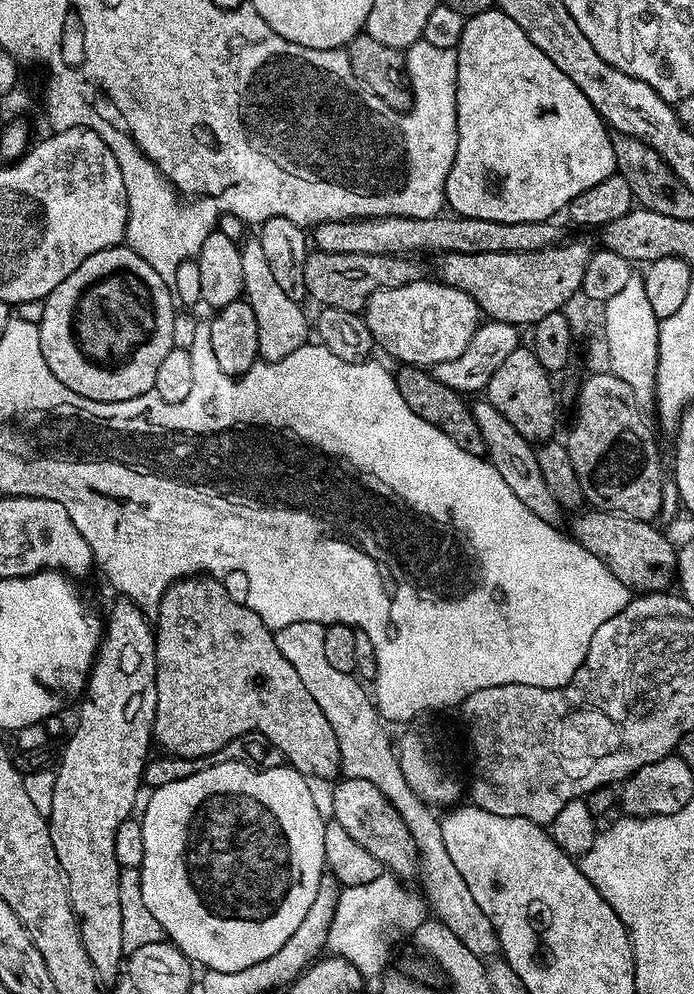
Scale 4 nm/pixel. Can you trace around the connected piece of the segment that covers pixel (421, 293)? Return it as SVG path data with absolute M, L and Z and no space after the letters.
M423 278L408 285L398 286L397 289L380 289L368 299L368 305L362 313L379 351L381 348L382 351L389 352L394 359L401 360L401 365L428 370L433 365L457 358L466 349L471 336L482 323L481 310L474 302L474 298L470 298L470 294L451 288L449 284L432 280Z

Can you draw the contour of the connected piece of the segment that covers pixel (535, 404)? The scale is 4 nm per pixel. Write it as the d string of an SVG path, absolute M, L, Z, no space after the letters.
M519 346L494 371L486 387L486 399L525 439L544 442L556 428L556 396L552 393L552 380L553 377L542 366L542 362L538 362L531 347Z

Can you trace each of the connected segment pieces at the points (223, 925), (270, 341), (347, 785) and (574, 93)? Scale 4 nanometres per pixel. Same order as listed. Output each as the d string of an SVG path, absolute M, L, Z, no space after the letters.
M215 764L198 774L190 774L190 778L182 778L178 782L170 782L161 788L151 789L152 797L144 808L144 816L140 820L142 838L145 842L145 856L138 867L142 900L150 914L164 928L164 935L177 948L184 951L185 956L197 965L204 964L205 969L213 968L223 972L246 970L246 966L254 966L254 962L262 962L270 958L282 947L290 934L298 930L302 918L306 918L306 910L314 903L314 894L318 894L318 882L326 874L324 862L324 825L325 817L320 817L320 808L316 805L316 796L312 793L313 785L291 766L278 768L257 768L251 764Z
M245 239L240 244L240 253L242 254L242 282L244 283L243 299L247 300L254 310L254 319L258 321L259 359L264 362L284 360L286 354L294 354L294 350L309 343L310 316L300 309L301 301L287 297L285 291L277 285L259 240Z
M344 776L335 781L334 787L331 815L345 828L346 834L350 834L350 838L354 838L354 842L369 854L374 854L380 865L396 879L411 881L410 878L419 871L417 847L414 838L410 837L410 830L406 828L406 822L402 820L402 814L390 806L386 794L363 778Z
M489 10L469 16L465 19L462 38L459 46L455 49L458 58L458 82L456 83L456 117L458 118L458 150L454 154L454 162L450 166L450 174L444 183L444 199L447 207L455 215L466 218L482 218L490 222L538 222L539 220L551 221L555 212L563 213L567 209L568 203L582 190L590 190L590 186L598 186L606 178L610 178L616 172L614 162L614 146L610 142L604 144L580 144L576 136L604 136L609 135L610 129L604 123L604 119L598 114L592 116L594 106L588 108L589 104L584 104L584 99L589 97L589 93L584 88L569 84L568 80L560 74L545 59L542 50L530 42L530 38L522 32L521 27L513 18L508 18L506 14L499 10Z

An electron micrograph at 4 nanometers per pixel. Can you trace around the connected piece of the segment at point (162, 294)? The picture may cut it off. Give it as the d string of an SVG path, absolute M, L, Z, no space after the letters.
M117 246L98 250L98 254L90 254L90 258L86 258L86 262L82 262L82 266L78 266L78 270L74 270L74 274L62 278L62 282L58 282L58 286L54 286L52 293L44 297L42 307L44 309L40 312L40 320L38 319L40 349L46 358L46 366L50 366L54 378L58 378L58 382L62 382L62 386L66 386L70 390L74 390L74 394L78 394L82 398L90 398L94 402L126 402L130 398L138 398L155 389L158 366L162 366L166 354L170 354L170 350L174 346L175 340L172 339L178 336L178 331L174 328L174 318L178 313L178 308L174 303L174 292L169 281L163 280L158 274L158 270L152 269L150 262L141 258L133 248Z

